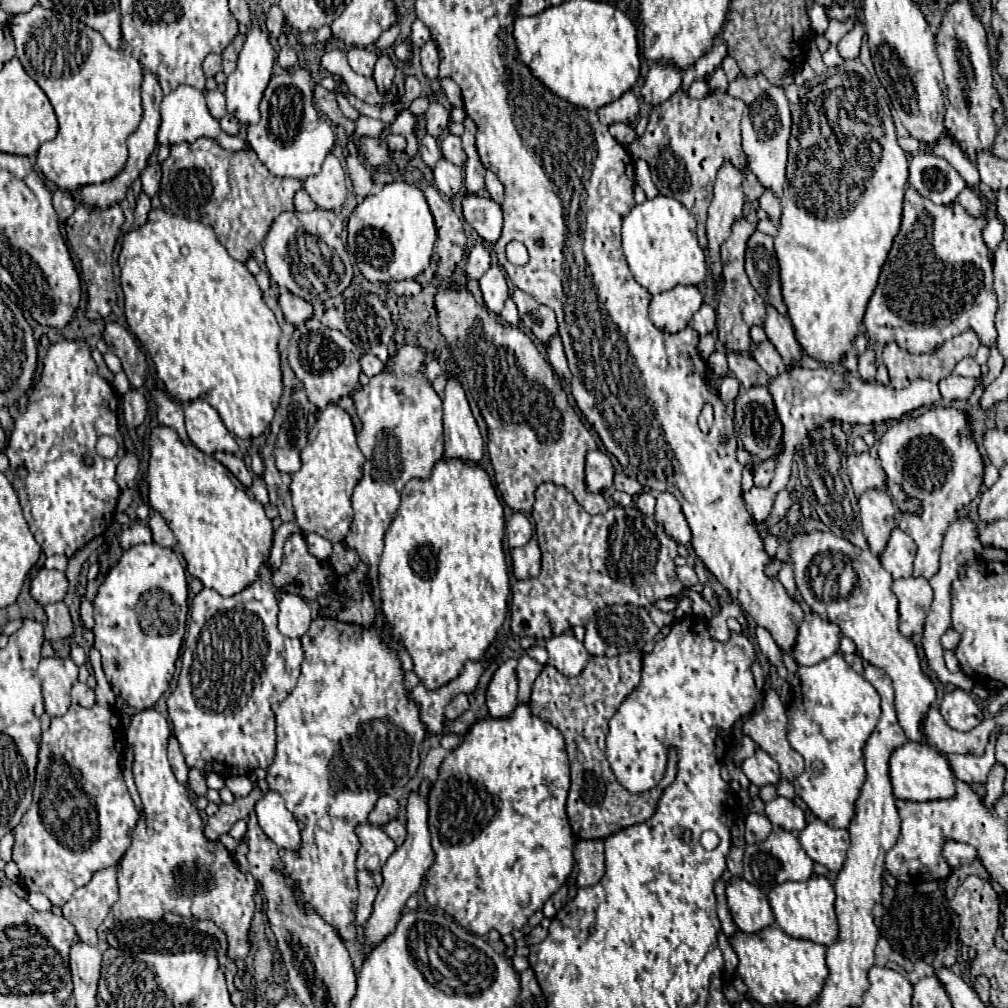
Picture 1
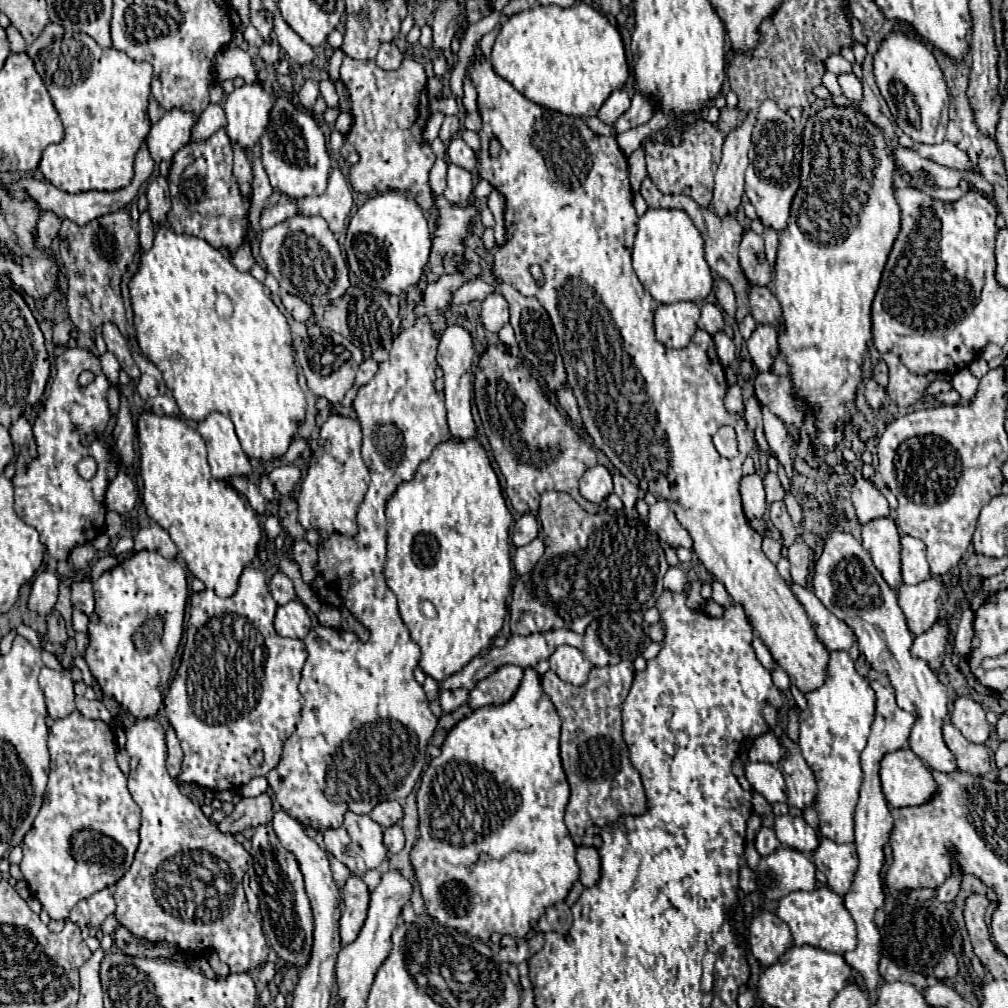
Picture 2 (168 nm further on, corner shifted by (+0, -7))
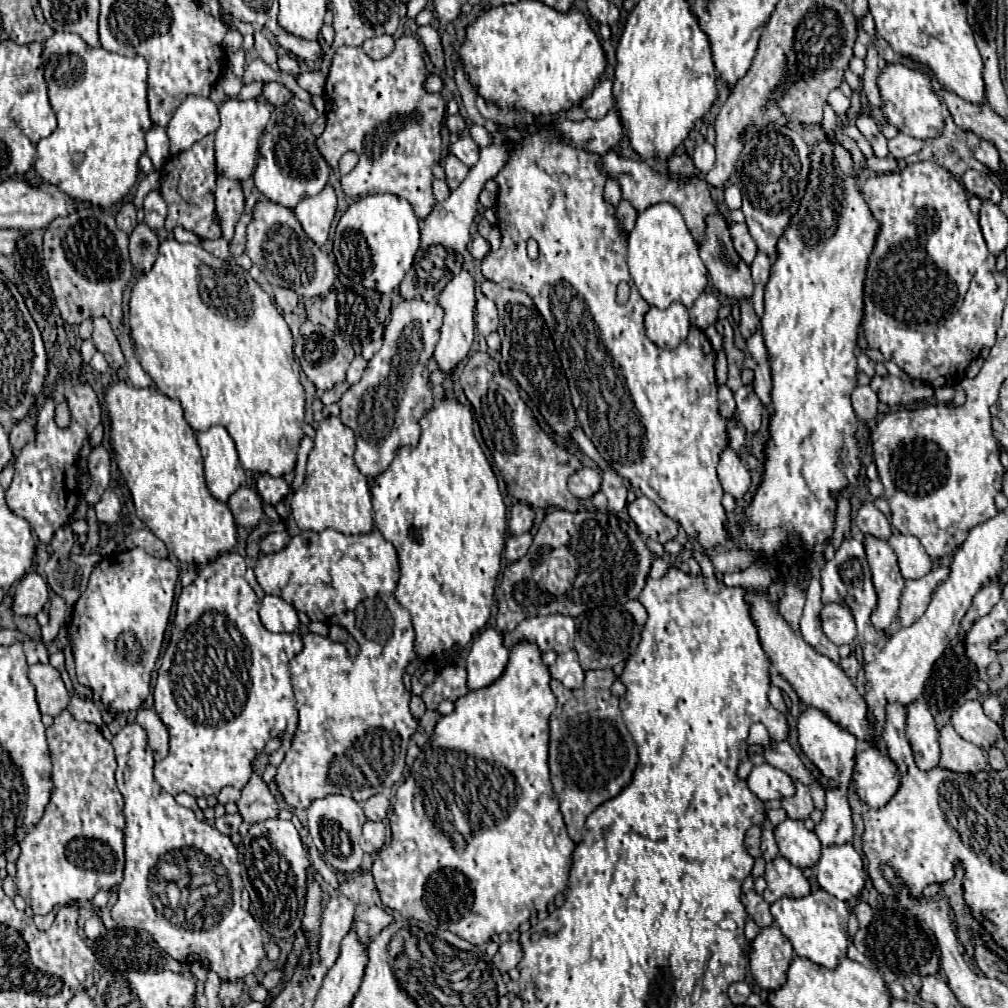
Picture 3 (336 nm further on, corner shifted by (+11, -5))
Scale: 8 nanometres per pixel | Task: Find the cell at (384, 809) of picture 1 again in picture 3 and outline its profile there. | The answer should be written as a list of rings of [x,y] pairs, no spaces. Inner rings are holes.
[[[375,794],[373,798],[363,802],[363,812],[369,820],[385,820],[389,812],[389,800],[383,794]]]

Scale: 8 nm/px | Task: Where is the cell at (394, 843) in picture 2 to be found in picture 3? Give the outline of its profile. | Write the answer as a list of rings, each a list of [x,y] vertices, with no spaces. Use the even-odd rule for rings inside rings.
[[[365,822],[363,826],[363,834],[361,834],[361,848],[371,854],[371,852],[379,852],[383,848],[387,840],[387,828],[383,822]]]

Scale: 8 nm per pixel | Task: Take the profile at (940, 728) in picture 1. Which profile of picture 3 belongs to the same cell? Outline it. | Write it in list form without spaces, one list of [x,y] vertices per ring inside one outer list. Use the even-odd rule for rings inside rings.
[[[943,726],[941,728],[941,768],[951,770],[951,772],[963,772],[963,774],[975,774],[987,768],[987,758],[985,752],[963,740],[953,726]]]

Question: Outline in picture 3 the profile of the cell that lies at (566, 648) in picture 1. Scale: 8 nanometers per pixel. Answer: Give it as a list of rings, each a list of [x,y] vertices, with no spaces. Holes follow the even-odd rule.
[[[575,650],[559,654],[555,664],[549,666],[549,672],[551,672],[551,678],[559,680],[565,688],[581,688],[583,686],[583,670],[579,666]]]

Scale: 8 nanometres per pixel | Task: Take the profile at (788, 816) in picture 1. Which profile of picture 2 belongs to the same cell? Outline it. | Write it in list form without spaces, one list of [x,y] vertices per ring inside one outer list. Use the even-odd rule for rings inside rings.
[[[790,814],[778,816],[774,830],[776,830],[778,840],[784,846],[794,848],[798,852],[812,854],[816,850],[816,844],[820,844],[818,832],[804,818],[798,818],[798,816],[790,816]]]

